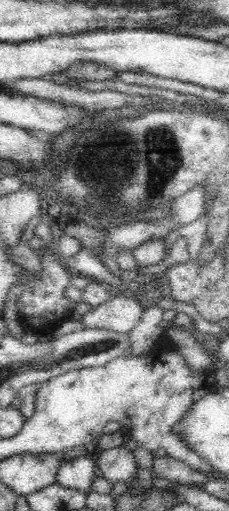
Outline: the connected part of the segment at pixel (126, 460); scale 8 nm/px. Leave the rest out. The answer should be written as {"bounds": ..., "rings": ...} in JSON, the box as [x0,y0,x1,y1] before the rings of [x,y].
{"bounds":[97,446,138,486],"rings":[[[124,446],[102,450],[98,454],[97,471],[112,486],[116,483],[128,484],[138,470],[132,452]]]}

